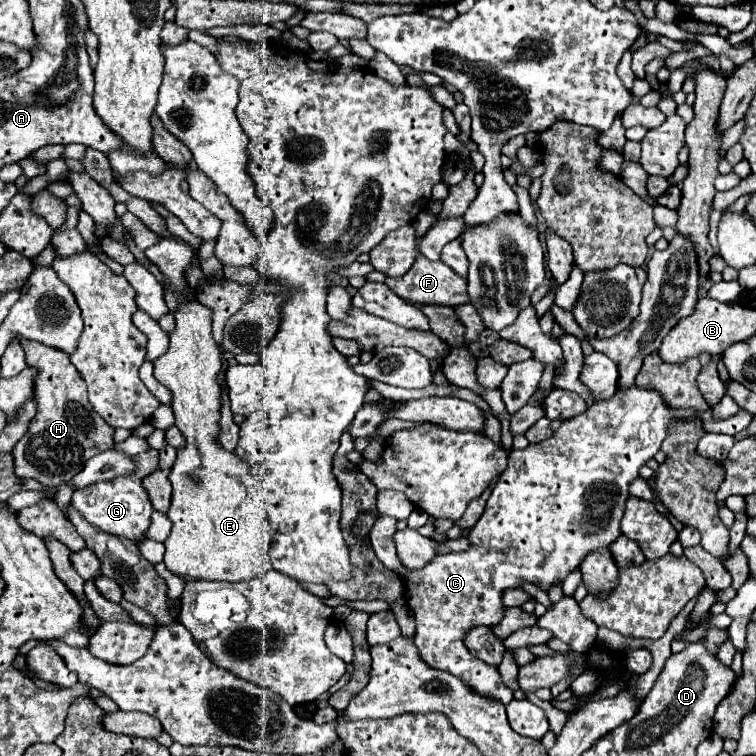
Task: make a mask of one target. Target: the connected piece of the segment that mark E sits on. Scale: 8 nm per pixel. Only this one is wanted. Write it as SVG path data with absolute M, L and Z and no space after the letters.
M184 294L180 298L180 310L174 314L176 316L176 330L170 334L170 348L164 356L160 356L156 362L154 362L154 378L160 380L166 388L170 388L172 392L172 410L174 410L174 416L176 416L176 426L180 428L180 432L184 434L186 438L186 446L178 450L176 454L176 462L168 474L168 480L172 484L172 506L168 510L168 518L172 522L172 532L170 536L166 538L164 546L166 546L166 554L164 554L164 564L166 568L172 572L172 574L188 574L188 576L194 576L194 578L204 578L204 580L222 580L222 582L240 582L240 580L248 580L248 578L254 578L254 576L260 576L260 574L266 574L268 570L272 570L272 564L270 564L270 546L272 546L272 532L270 532L270 524L268 524L268 514L262 506L262 490L260 490L260 482L250 474L250 468L244 460L240 460L236 454L224 450L220 444L218 444L218 434L220 434L220 386L218 386L218 370L220 370L220 352L218 352L218 346L212 338L212 312L210 308L202 306L200 302L192 302L188 300L188 296Z

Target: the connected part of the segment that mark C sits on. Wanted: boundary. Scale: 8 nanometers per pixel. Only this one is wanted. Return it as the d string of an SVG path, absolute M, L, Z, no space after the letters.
M630 386L630 388L626 388L626 390L618 390L612 398L594 402L584 414L566 420L566 422L560 426L560 430L556 430L548 440L538 442L538 444L530 444L530 446L524 448L524 450L512 450L512 452L508 454L508 468L500 474L500 480L498 480L496 488L492 490L492 494L490 494L490 498L488 498L488 502L486 502L486 510L484 510L482 518L480 518L480 520L476 522L476 526L470 530L470 536L474 536L474 544L470 544L470 548L468 548L466 552L448 554L446 558L434 558L434 560L432 560L430 564L426 564L422 570L410 572L410 570L402 568L402 562L398 560L398 556L396 556L396 552L394 552L394 540L392 540L392 536L394 536L394 532L396 532L396 520L390 518L390 516L378 516L376 522L374 522L374 526L372 526L372 530L370 530L370 542L372 542L372 548L374 548L376 556L378 556L378 560L382 560L382 564L386 564L386 568L398 570L398 572L402 572L402 574L406 576L406 586L408 586L406 598L408 598L410 610L412 610L414 616L416 616L414 644L418 646L422 660L424 660L426 664L430 664L432 668L446 670L446 672L450 672L452 676L460 678L460 680L462 680L470 690L474 690L476 694L486 696L486 698L494 698L494 700L502 702L504 706L510 704L510 702L512 702L512 690L504 686L504 682L502 682L502 678L500 678L500 674L498 674L496 668L490 668L486 662L482 662L482 660L478 660L476 656L470 654L470 650L468 650L466 644L464 644L466 634L468 634L474 626L488 626L488 628L492 628L492 626L496 626L496 624L502 620L504 610L506 610L506 606L504 606L504 602L502 602L502 594L504 594L506 590L522 588L524 582L530 582L530 584L534 584L534 586L538 586L538 588L542 588L542 590L548 592L552 586L562 584L564 578L568 576L568 572L574 572L576 568L580 568L582 560L584 560L590 552L596 552L598 548L608 548L608 546L622 534L622 532L620 532L620 520L622 520L622 516L624 516L624 506L626 506L626 500L628 500L628 486L630 486L630 482L632 482L634 478L638 478L638 470L662 448L662 442L664 442L666 436L668 436L668 428L670 428L672 420L676 420L676 418L688 420L688 418L696 418L696 416L698 416L698 412L696 412L694 408L674 410L674 408L670 408L670 406L666 404L666 400L662 398L660 392L650 390L650 388L638 388L638 386Z

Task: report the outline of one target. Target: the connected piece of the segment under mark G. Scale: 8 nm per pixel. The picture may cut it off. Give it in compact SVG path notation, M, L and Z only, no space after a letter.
M152 450L152 452L142 454L142 456L134 456L134 460L138 460L138 476L126 476L126 480L96 482L96 484L90 484L86 488L80 488L72 496L72 504L96 528L110 532L114 536L140 540L140 538L144 538L144 532L150 526L150 514L152 514L152 504L148 500L146 490L142 488L142 478L156 470L158 450Z

